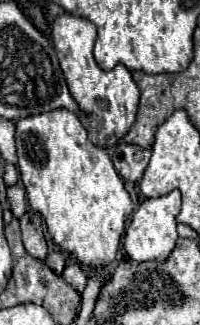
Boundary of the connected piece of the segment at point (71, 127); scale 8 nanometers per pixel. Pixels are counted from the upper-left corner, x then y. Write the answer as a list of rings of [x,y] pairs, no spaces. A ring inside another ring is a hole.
[[[60,108],[18,120],[16,150],[28,202],[44,216],[52,240],[90,268],[112,262],[132,212],[132,200],[110,156],[88,140],[78,116]]]

